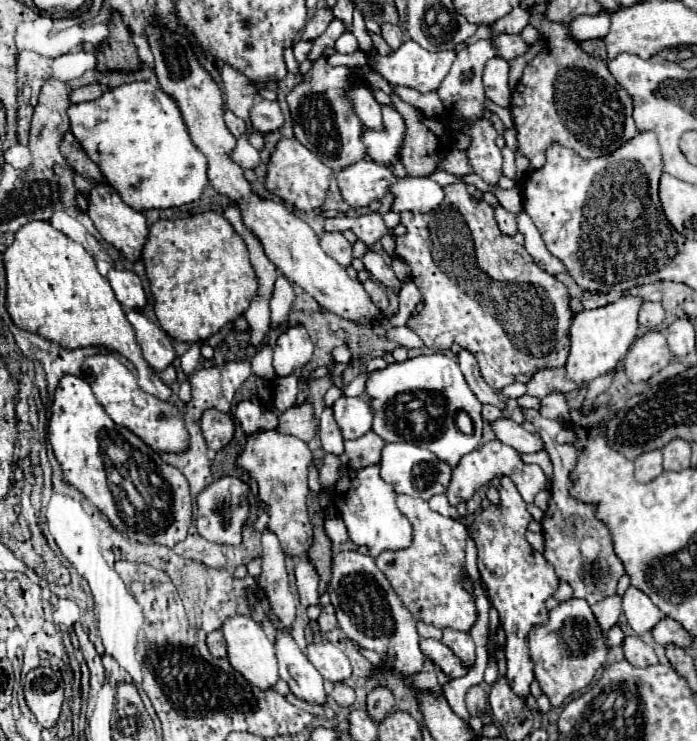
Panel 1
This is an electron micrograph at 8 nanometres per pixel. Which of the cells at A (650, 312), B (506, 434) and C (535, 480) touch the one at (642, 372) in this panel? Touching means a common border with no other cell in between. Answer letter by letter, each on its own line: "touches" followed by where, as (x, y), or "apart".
A: touches (650, 330)
B: apart
C: apart

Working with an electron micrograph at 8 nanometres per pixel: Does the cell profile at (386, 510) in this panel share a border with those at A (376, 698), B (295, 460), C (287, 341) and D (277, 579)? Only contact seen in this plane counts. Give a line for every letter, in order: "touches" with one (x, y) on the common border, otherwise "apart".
A: apart
B: apart
C: apart
D: apart

